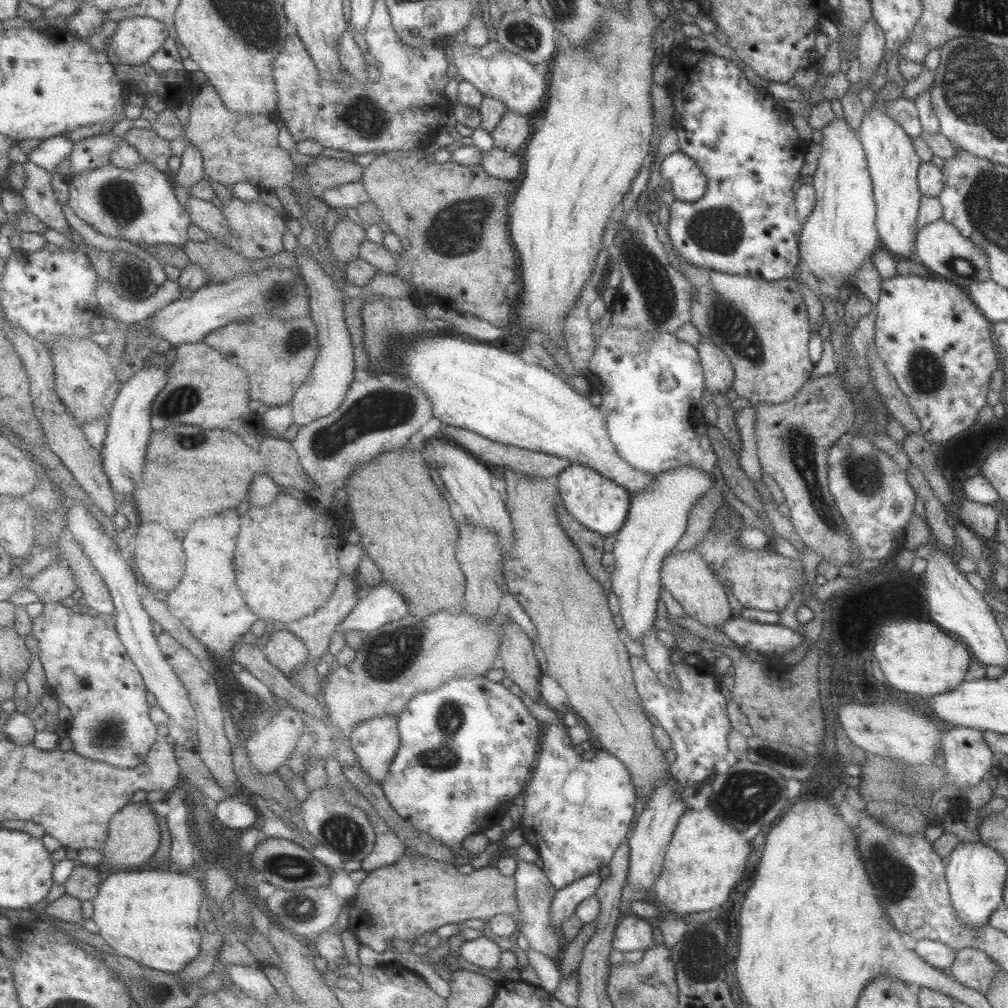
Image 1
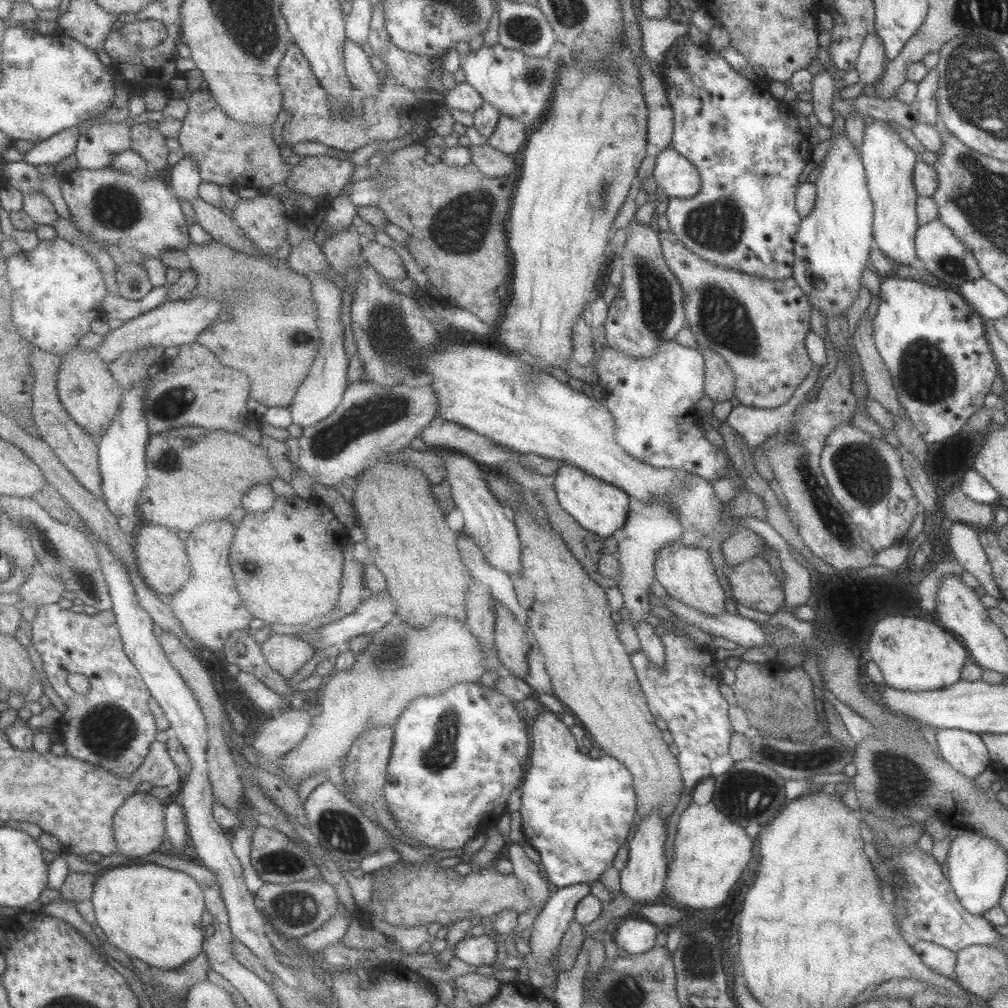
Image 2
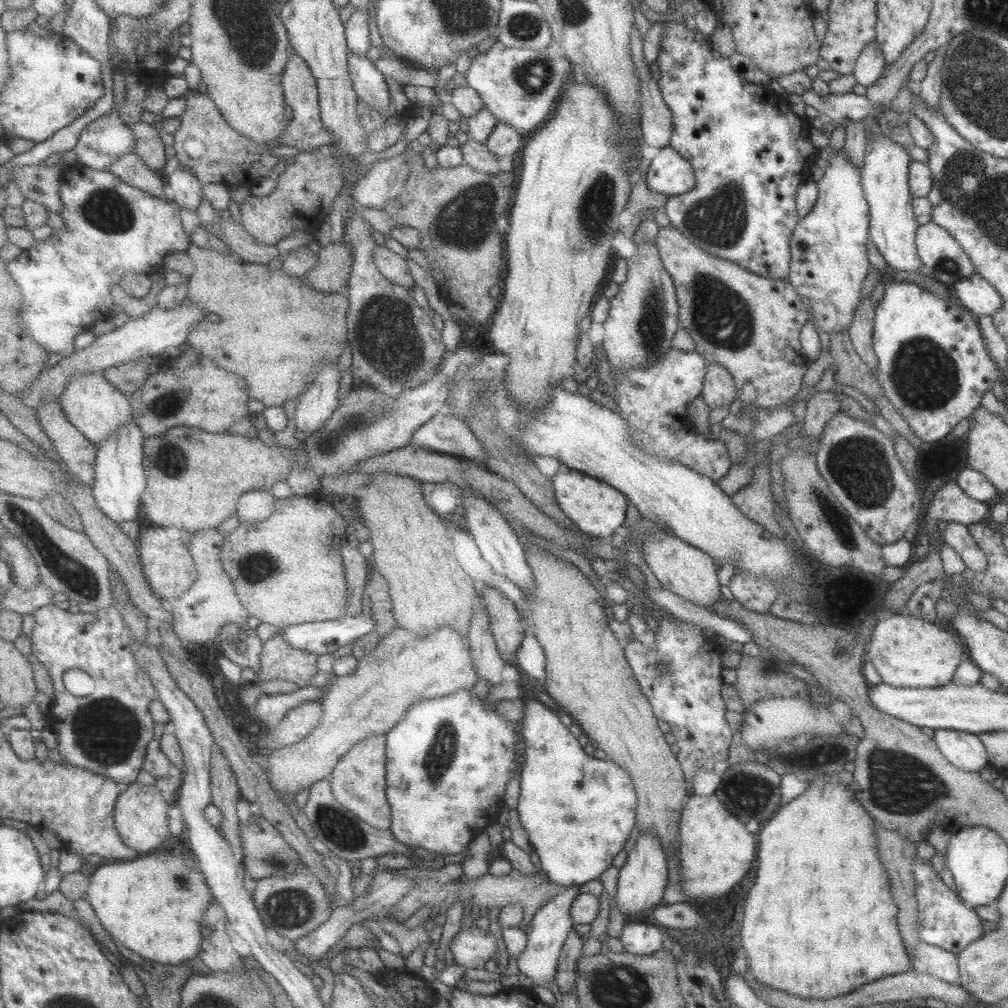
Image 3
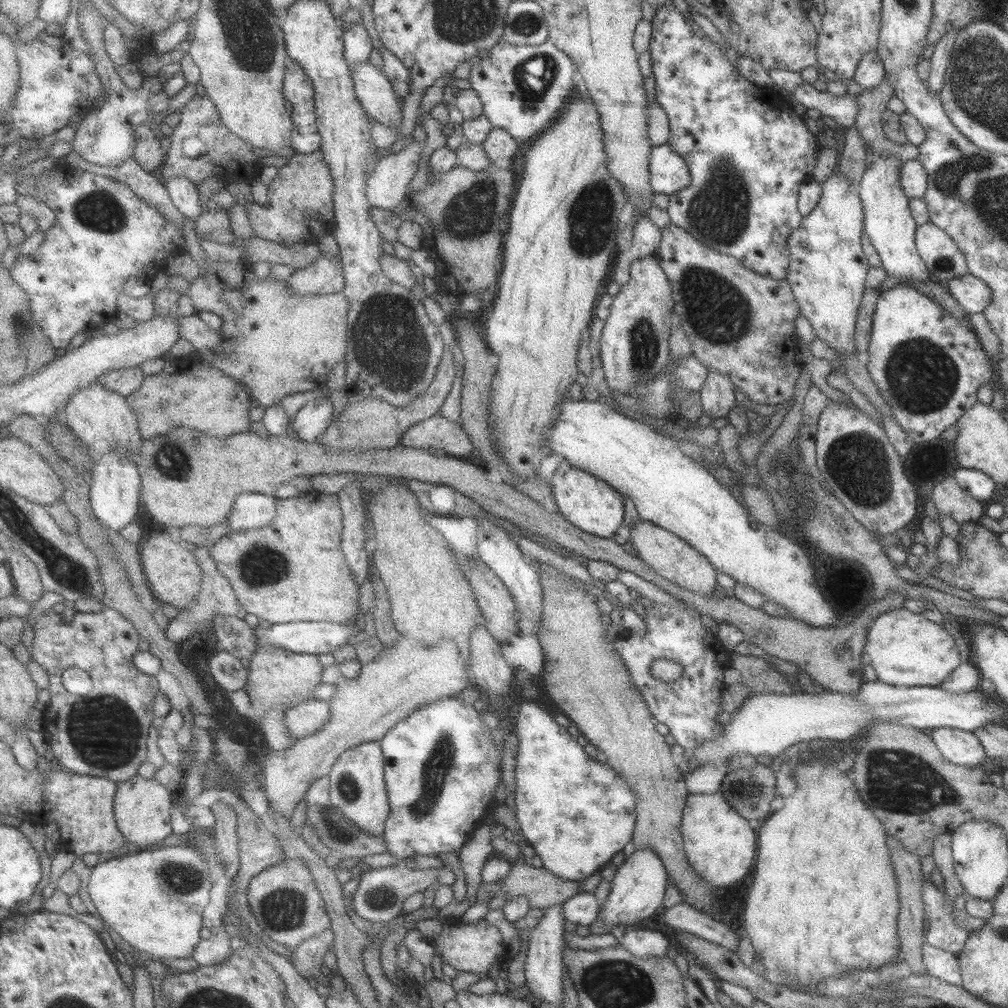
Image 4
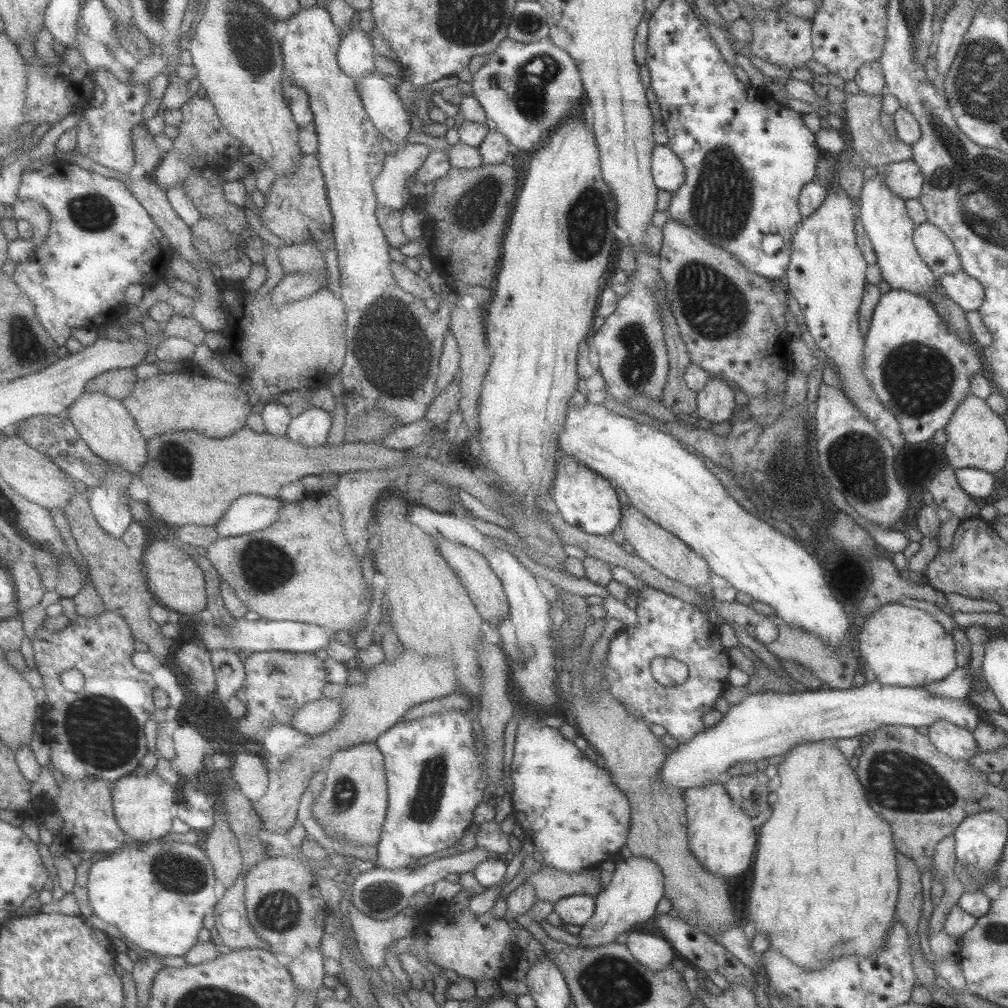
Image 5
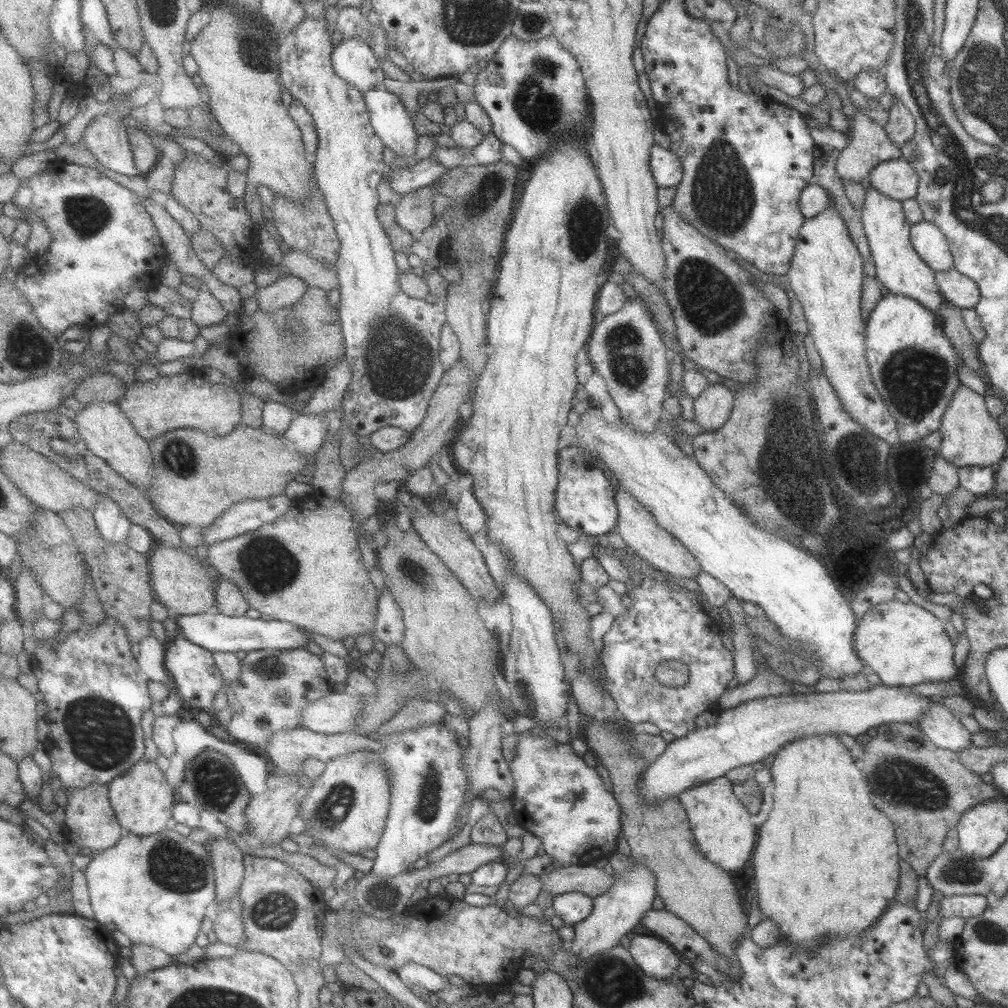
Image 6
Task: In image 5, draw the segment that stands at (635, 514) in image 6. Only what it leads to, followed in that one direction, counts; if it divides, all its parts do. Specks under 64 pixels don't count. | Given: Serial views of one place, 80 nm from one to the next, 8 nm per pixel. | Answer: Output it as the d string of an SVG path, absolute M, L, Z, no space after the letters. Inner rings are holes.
M625 505L621 511L619 521L621 534L624 536L624 545L633 552L635 556L642 558L649 566L658 570L667 578L678 580L695 588L709 583L712 576L707 568L707 563L698 554L695 554L682 540L667 532L664 528L657 526L649 520L642 512L634 506Z

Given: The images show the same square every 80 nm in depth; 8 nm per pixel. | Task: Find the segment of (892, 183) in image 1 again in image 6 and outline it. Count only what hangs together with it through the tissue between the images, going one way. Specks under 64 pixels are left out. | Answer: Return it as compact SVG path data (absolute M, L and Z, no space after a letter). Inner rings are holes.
M865 184L863 209L859 212L863 230L868 242L870 257L874 262L875 279L890 294L917 300L923 308L935 313L944 304L934 280L934 270L929 268L913 250L909 238L911 224L905 219L901 202L887 198Z

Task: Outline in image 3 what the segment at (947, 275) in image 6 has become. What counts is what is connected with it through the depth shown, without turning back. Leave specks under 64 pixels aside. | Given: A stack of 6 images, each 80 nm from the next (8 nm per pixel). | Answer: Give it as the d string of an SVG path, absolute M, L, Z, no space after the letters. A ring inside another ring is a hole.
M977 273L965 276L963 280L957 280L949 288L957 303L975 316L990 316L1001 306L1001 297L997 295L997 291Z

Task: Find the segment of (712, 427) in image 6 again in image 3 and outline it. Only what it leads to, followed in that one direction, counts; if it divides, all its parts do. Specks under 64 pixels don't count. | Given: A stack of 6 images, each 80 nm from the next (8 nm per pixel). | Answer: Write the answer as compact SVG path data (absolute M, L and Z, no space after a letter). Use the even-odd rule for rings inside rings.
M709 362L700 395L710 410L713 410L729 406L737 398L737 391L731 375L720 364Z

